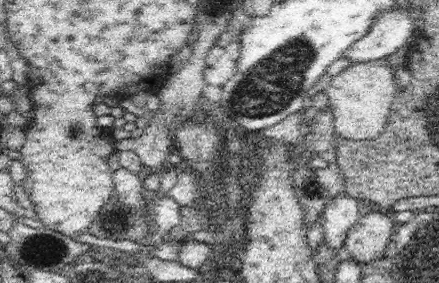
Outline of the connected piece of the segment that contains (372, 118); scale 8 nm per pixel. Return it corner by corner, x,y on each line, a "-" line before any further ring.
395,55
388,56
387,60
353,63
331,77
323,92
328,95
336,135
350,140
368,140
382,132
398,90
394,76
400,60
401,56

